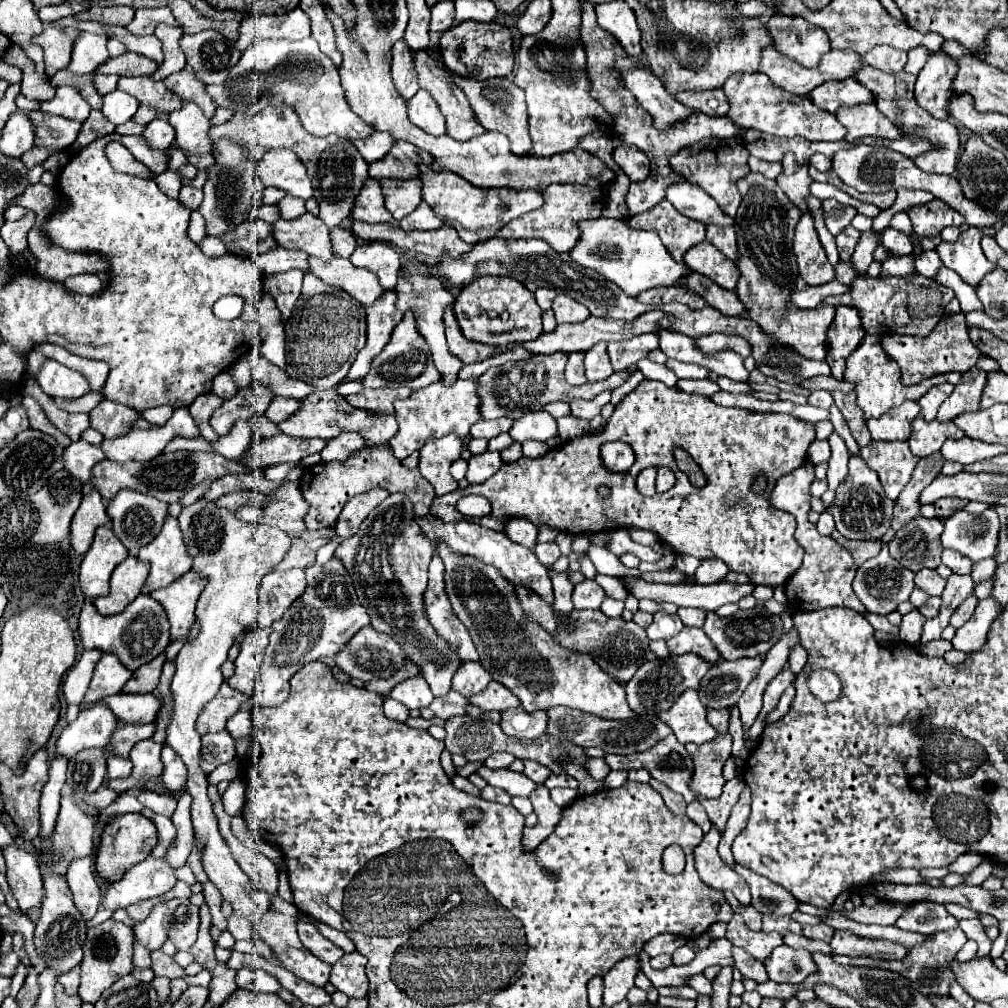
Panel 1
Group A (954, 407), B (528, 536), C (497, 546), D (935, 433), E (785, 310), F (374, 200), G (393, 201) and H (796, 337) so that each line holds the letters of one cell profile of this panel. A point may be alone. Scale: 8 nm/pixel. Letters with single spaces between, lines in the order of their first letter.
A
B
C
D
E H
F
G

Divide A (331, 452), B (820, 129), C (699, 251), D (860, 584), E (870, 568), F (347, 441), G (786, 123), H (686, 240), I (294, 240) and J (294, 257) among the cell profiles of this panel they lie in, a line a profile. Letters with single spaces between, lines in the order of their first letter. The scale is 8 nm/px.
A F
B G
C
D E
H
I
J

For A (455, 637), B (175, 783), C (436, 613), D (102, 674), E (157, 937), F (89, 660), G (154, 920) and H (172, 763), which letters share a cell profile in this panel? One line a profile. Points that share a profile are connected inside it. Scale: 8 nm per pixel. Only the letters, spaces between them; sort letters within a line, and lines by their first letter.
A C
B H
D
E G
F

